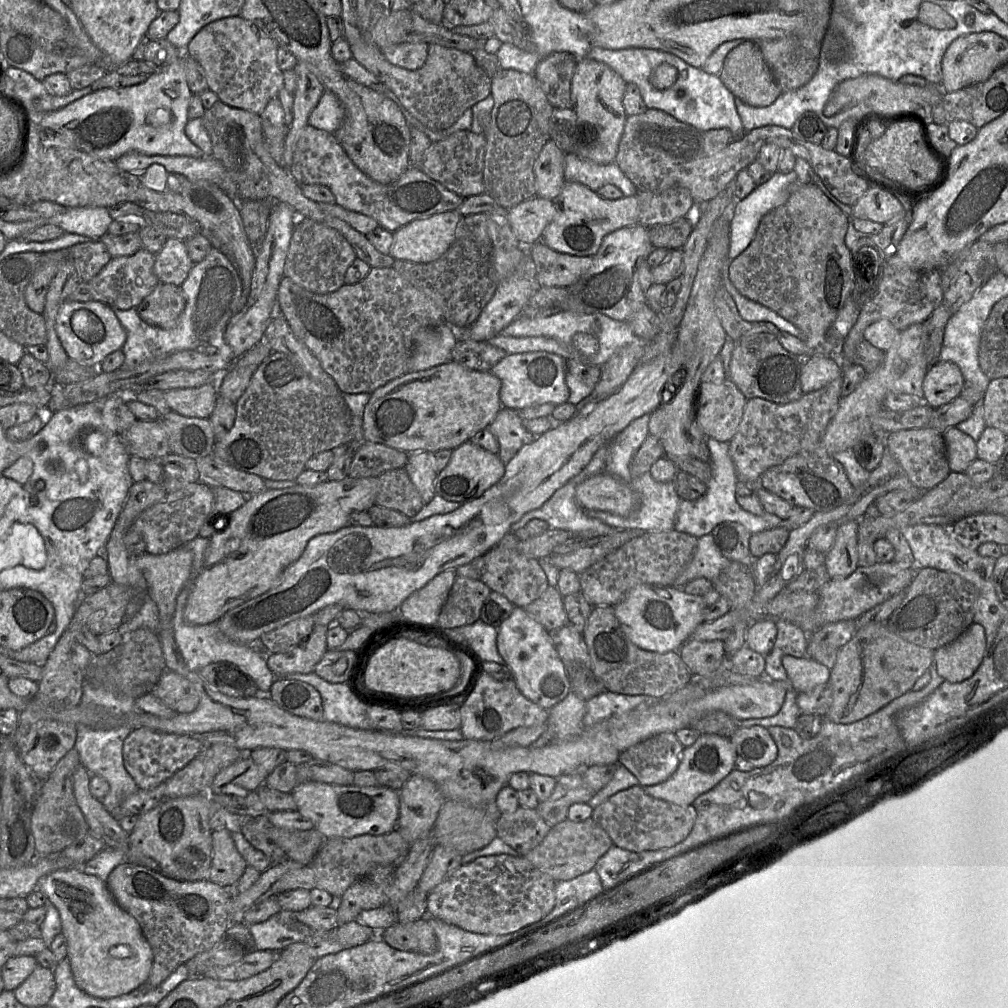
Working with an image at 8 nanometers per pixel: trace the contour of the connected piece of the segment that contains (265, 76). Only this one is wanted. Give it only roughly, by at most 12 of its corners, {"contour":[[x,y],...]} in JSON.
{"contour":[[240,16],[182,52],[219,101],[260,115],[284,88],[278,44]]}

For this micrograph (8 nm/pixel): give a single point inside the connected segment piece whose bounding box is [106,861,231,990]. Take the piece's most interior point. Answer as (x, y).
(179, 919)

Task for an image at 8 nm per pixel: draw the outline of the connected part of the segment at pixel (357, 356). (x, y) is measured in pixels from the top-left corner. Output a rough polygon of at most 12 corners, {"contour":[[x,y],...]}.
{"contour":[[392,267],[327,294],[284,275],[276,301],[339,390],[409,373],[444,322]]}

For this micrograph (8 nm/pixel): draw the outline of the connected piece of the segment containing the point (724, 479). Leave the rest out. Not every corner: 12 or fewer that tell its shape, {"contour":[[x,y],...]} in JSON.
{"contour":[[707,439],[711,477],[697,500],[681,499],[676,531],[696,538],[733,521],[751,534],[788,520],[736,501],[729,442]]}

